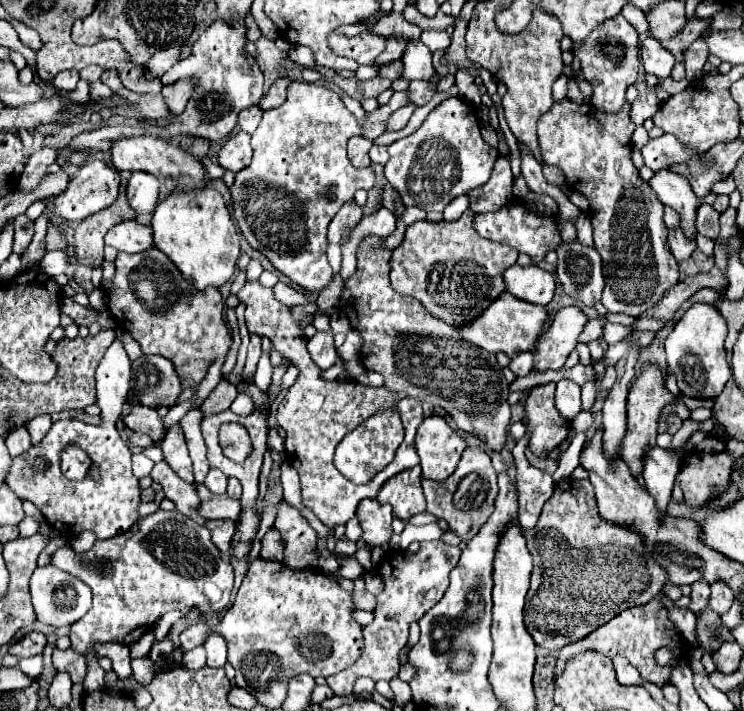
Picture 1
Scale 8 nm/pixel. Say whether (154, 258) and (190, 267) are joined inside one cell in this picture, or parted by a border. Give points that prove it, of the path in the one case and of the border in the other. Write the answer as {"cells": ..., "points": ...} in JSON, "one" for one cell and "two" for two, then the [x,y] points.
{"cells":"two","points":[[154,245],[161,252],[164,252],[171,259],[171,262],[175,263],[180,273],[188,281],[192,281],[192,285],[196,289],[219,288]]}

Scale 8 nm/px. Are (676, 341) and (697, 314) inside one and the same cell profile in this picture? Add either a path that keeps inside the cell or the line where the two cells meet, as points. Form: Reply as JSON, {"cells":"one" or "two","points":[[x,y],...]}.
{"cells":"one","points":[[689,328]]}

